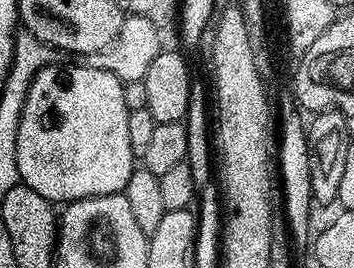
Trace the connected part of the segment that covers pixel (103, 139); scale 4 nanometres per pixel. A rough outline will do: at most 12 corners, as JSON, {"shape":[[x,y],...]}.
{"shape":[[51,64],[16,132],[21,185],[55,204],[121,194],[124,84]]}

